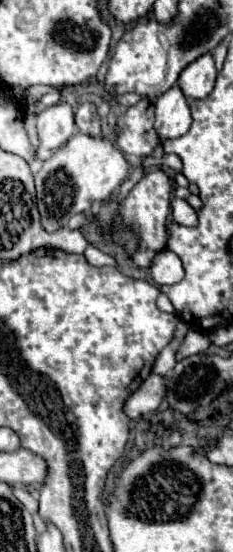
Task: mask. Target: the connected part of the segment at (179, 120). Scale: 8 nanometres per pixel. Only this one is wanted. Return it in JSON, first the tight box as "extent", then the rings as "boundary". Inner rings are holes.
{"extent":[156,85,190,141],"boundary":[[[174,85],[156,99],[156,131],[162,141],[182,137],[190,129],[190,103],[182,89]]]}

